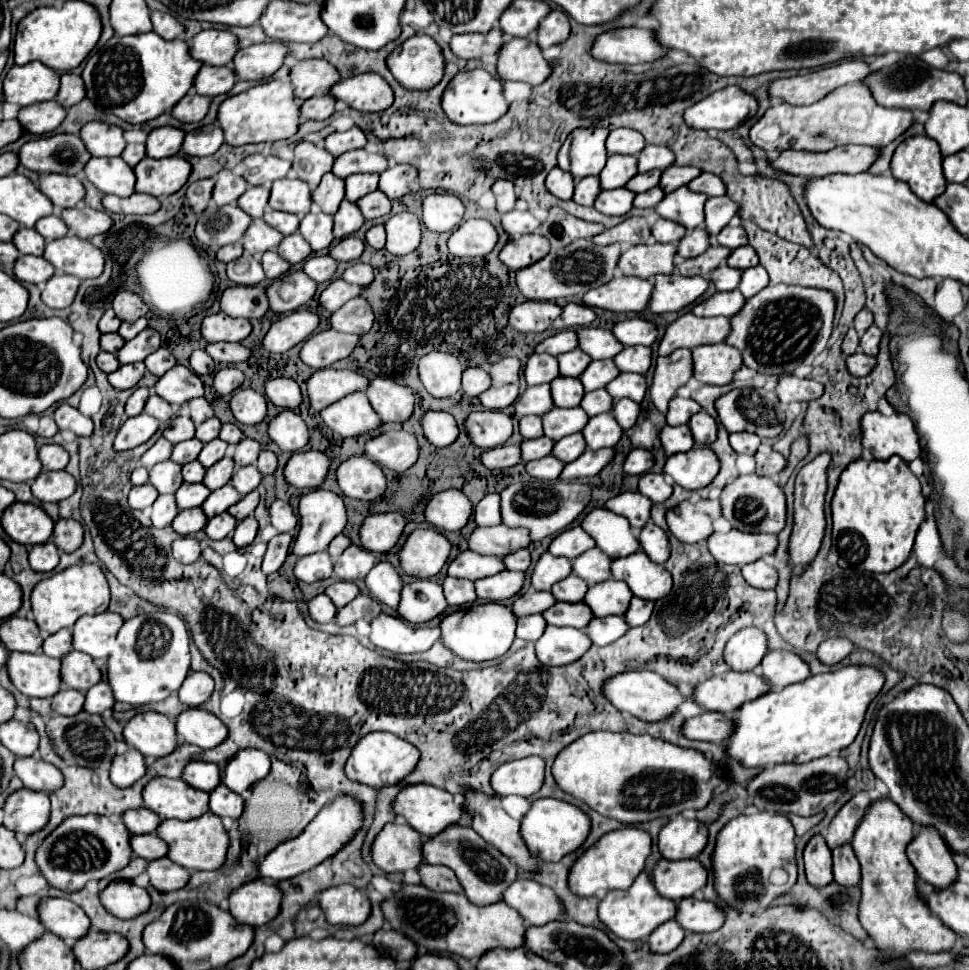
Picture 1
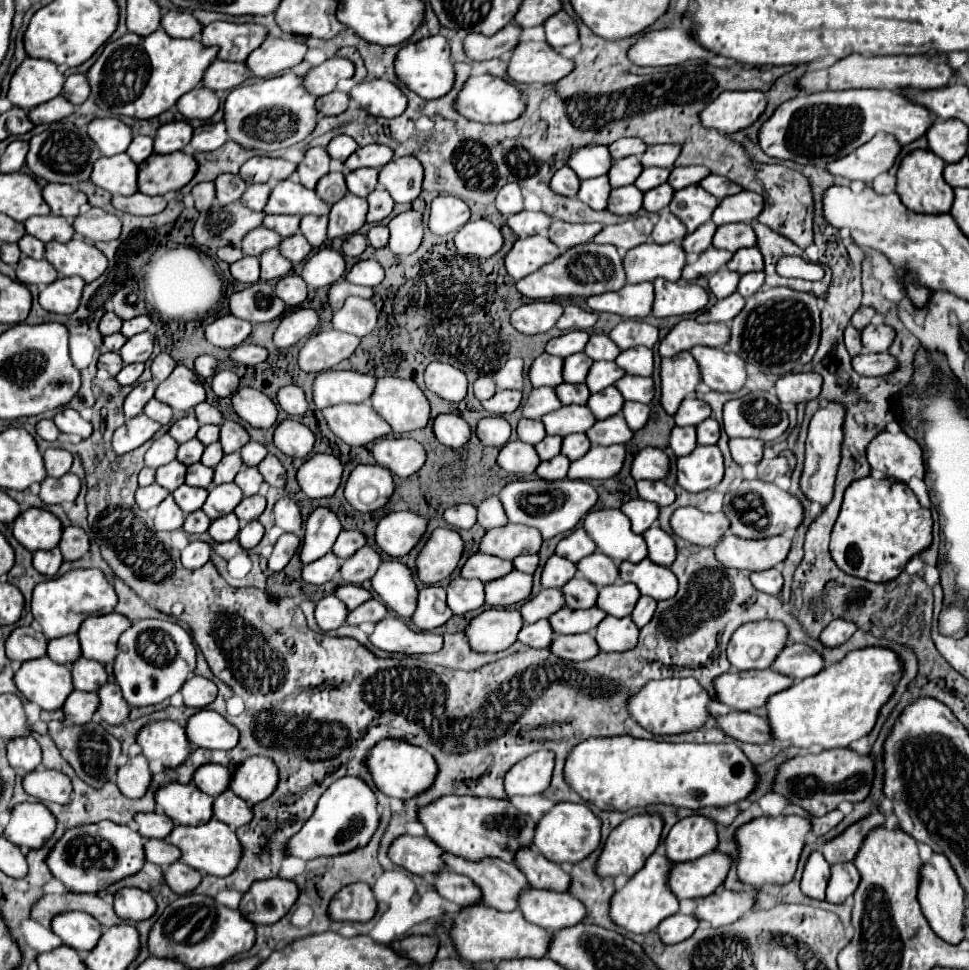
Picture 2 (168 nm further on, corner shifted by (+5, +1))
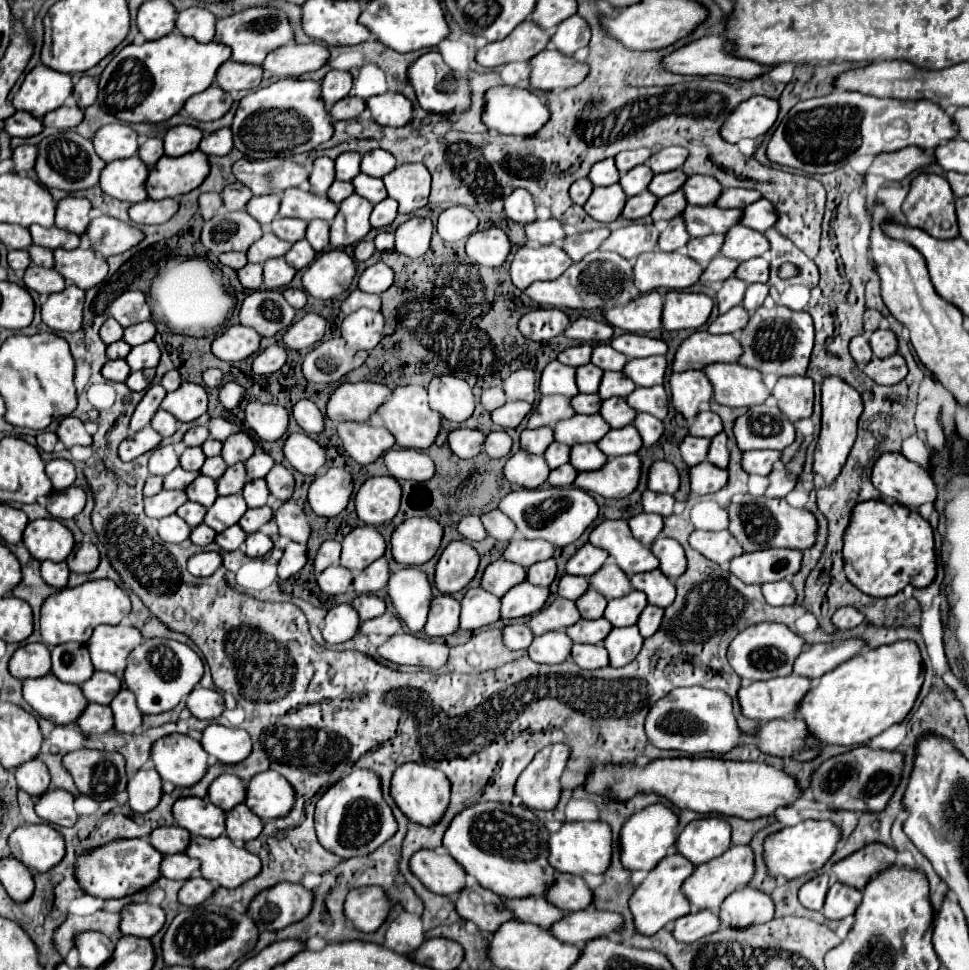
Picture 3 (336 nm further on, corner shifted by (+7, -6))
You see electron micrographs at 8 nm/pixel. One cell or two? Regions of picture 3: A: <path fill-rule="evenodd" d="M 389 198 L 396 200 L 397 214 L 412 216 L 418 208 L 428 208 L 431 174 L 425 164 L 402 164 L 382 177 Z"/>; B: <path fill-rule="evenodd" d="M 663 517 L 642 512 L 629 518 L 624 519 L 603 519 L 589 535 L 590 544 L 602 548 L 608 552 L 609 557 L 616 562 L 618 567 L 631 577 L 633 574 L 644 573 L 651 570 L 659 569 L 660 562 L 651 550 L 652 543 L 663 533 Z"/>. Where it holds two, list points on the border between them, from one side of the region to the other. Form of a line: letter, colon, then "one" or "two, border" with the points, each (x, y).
A: one
B: two, border (628, 521), (627, 524), (631, 533), (650, 548)

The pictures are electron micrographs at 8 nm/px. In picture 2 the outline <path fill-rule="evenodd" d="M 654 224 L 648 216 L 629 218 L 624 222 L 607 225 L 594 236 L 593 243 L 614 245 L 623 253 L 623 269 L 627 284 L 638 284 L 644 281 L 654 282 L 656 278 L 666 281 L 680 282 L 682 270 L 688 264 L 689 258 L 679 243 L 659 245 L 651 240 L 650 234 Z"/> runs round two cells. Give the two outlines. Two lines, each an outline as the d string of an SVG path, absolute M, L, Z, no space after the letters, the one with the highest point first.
M637 216L621 223L605 226L594 236L592 242L614 245L625 253L651 240L650 234L653 228L654 224L648 216Z
M649 240L623 253L627 284L654 282L656 278L680 282L682 270L688 261L689 258L679 243L659 245Z

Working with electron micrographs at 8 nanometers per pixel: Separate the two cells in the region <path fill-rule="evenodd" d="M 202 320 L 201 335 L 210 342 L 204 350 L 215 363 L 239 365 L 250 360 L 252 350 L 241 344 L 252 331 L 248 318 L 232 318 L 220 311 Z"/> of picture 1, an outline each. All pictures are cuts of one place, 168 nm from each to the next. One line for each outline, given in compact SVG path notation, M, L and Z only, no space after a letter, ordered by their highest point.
M222 311L202 319L201 335L207 342L241 343L252 331L248 318L232 318Z
M215 342L209 343L204 349L213 358L215 363L227 365L239 365L250 360L252 350L241 343Z

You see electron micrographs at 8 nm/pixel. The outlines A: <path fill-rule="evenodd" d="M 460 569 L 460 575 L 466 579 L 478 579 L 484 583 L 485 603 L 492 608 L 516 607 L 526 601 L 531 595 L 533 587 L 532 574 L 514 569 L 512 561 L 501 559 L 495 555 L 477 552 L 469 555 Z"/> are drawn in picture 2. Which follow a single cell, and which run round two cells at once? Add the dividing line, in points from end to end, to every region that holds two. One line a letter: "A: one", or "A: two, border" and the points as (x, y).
A: two, border (513, 569), (501, 577), (484, 583)

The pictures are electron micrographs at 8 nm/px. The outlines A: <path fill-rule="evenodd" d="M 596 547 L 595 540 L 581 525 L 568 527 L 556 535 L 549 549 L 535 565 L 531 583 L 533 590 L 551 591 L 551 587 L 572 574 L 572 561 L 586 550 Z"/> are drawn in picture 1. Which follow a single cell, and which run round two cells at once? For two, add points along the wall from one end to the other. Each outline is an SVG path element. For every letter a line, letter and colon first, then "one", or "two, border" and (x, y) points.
A: two, border (548, 550), (553, 555), (564, 556), (571, 561)

